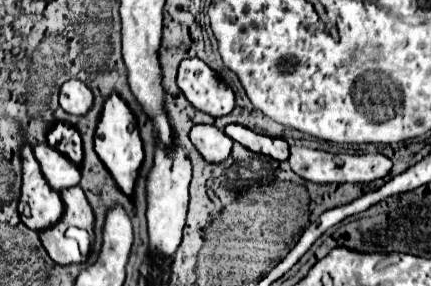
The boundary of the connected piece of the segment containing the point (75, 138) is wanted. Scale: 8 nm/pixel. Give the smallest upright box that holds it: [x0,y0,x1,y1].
[47,123,83,167]

